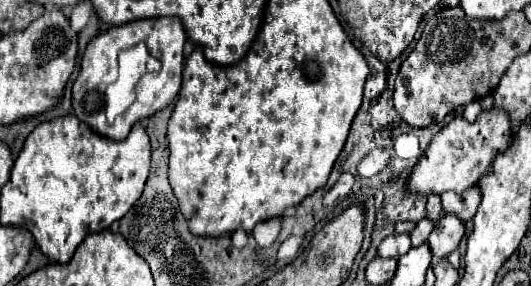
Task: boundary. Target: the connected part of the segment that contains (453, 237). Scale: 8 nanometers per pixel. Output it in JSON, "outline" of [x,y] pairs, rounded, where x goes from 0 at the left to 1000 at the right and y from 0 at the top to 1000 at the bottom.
{"outline":[[[853,748],[831,755],[819,776],[819,797],[804,832],[804,853],[808,853],[815,902],[831,909],[846,881],[853,881],[864,860],[872,818],[876,818],[876,783],[861,755],[853,755]]]}

